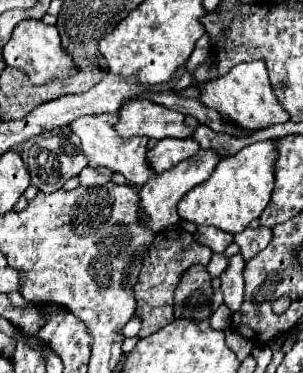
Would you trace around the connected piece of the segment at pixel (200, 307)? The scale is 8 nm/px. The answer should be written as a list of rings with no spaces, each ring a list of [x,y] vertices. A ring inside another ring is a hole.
[[[192,265],[186,269],[174,291],[174,317],[202,321],[210,317],[212,305],[212,277],[204,265]]]

